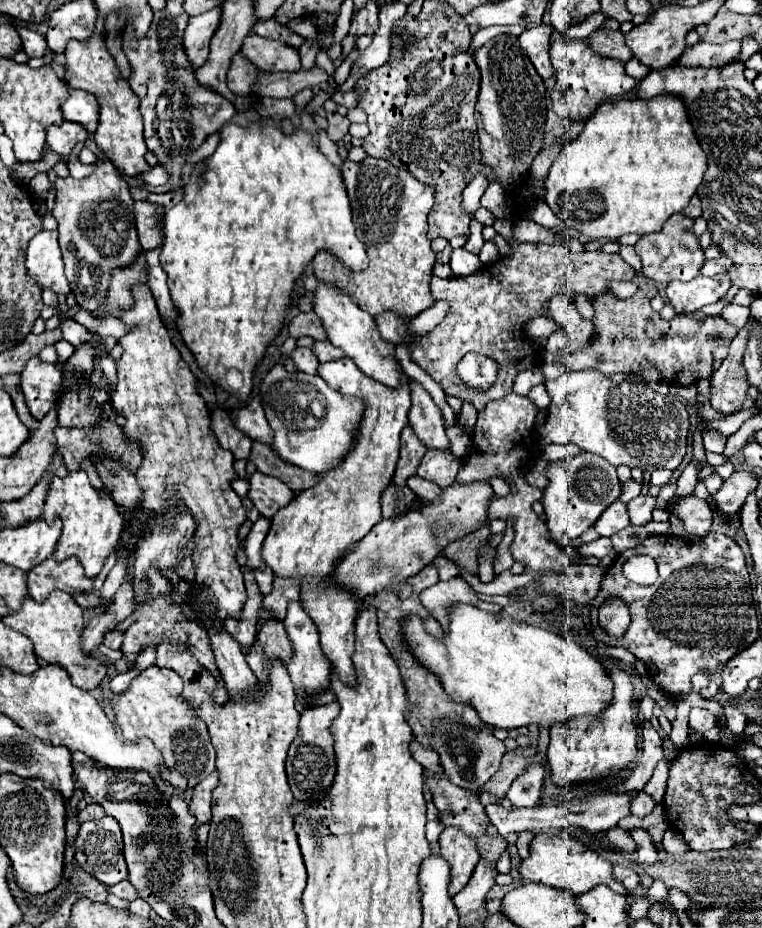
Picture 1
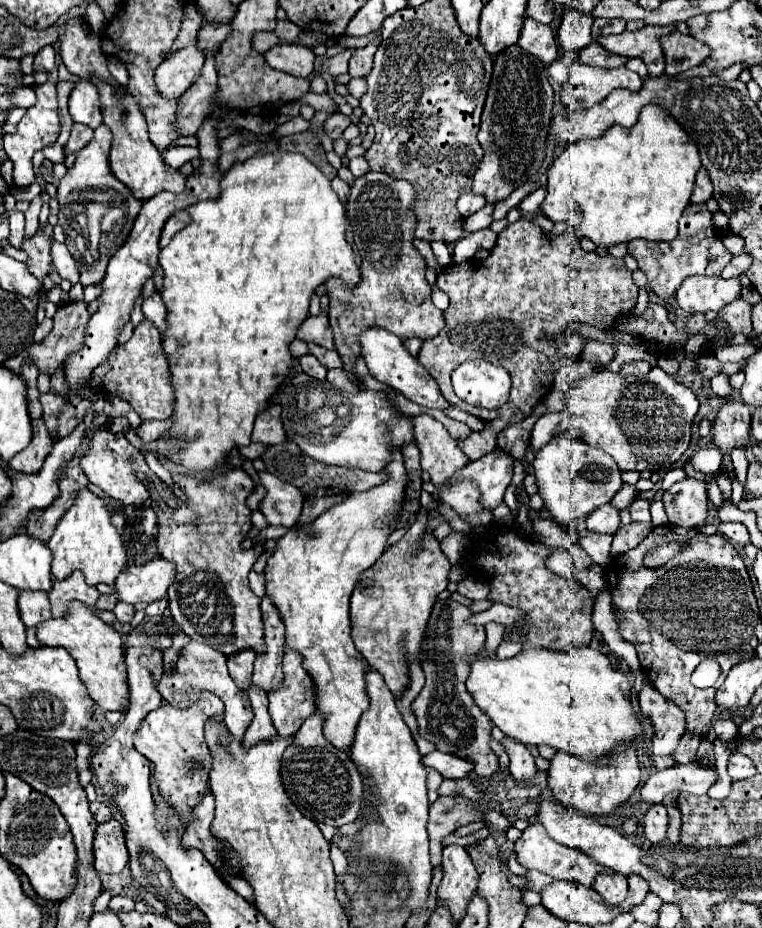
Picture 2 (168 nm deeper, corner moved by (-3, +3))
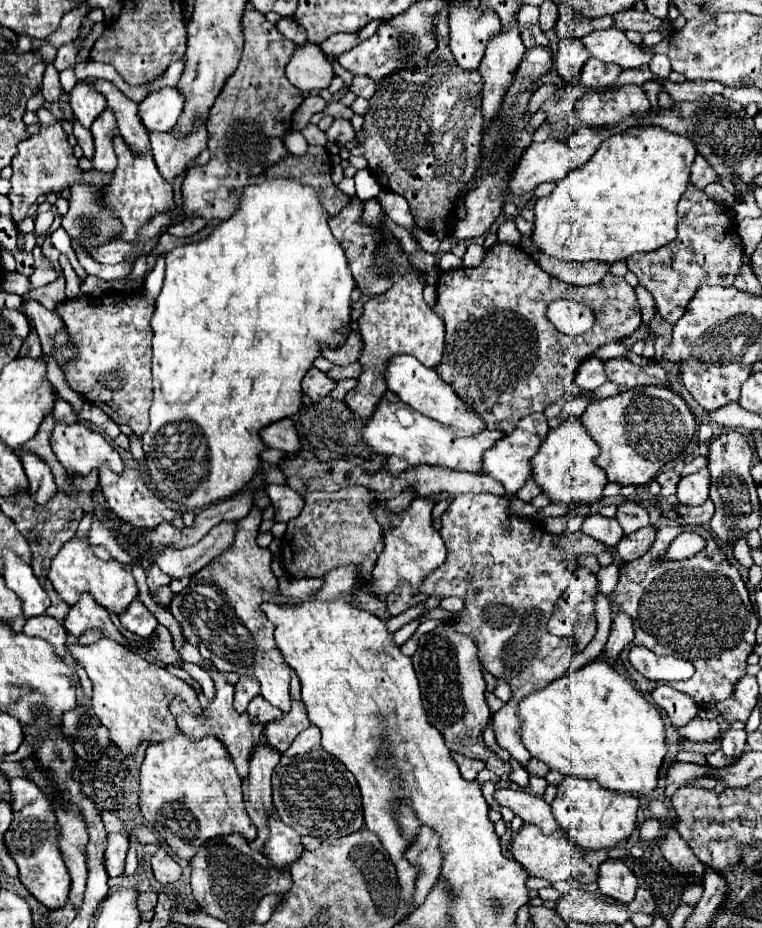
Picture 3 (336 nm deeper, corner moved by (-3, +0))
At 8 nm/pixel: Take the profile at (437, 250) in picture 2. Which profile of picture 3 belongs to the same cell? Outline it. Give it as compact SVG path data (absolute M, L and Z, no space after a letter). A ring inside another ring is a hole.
M417 230L417 240L419 240L419 246L421 246L425 252L429 252L429 254L437 254L437 252L439 252L441 240L439 240L439 238L435 238L433 234L429 236L427 232L423 234L423 232L419 232L419 230Z

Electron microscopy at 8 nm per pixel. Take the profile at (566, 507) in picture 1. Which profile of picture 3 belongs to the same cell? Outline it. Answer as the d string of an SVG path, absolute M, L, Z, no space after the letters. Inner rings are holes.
M579 416L567 418L559 428L551 430L543 440L535 458L531 458L533 480L549 496L553 504L599 504L603 500L603 488L609 482L603 468L595 464L599 456L599 444L587 434Z

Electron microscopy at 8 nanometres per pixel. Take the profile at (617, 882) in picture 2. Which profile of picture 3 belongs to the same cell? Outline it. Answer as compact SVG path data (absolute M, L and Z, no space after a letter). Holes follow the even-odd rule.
M607 858L599 868L597 886L601 894L627 904L635 896L637 878L619 858Z

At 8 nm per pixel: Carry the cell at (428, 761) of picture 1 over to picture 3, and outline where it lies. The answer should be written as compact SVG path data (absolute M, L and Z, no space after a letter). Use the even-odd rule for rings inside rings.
M453 754L453 760L459 766L459 772L465 780L475 780L477 774L485 768L485 764L481 760L473 760L473 758L465 758L463 754Z

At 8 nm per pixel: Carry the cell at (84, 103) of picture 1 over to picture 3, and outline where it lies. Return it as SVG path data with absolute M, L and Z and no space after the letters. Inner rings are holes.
M87 82L75 84L75 88L69 94L69 102L75 118L83 124L83 128L91 128L95 118L107 108L105 98L97 90L93 90L93 86Z

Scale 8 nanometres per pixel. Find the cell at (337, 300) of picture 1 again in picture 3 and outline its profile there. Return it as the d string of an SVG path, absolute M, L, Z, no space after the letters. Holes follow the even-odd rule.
M409 354L391 356L387 360L385 382L387 382L387 388L401 398L401 402L409 404L413 410L417 410L417 412L421 412L421 414L445 424L445 426L455 428L461 436L469 436L469 434L485 430L485 424L477 416L477 412L473 408L465 406L465 402L453 392L453 388L447 382L443 382L437 376L437 372L433 368L423 366L417 358L409 356Z

